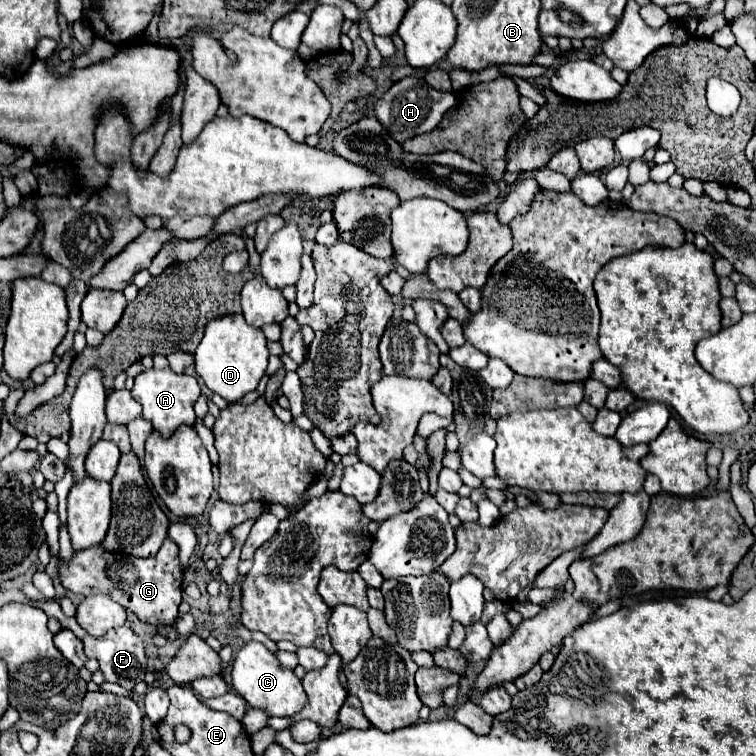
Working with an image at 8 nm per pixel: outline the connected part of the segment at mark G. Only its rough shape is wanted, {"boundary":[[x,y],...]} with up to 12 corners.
{"boundary":[[102,545],[58,557],[64,589],[106,593],[150,625],[182,601],[178,545],[154,557]]}

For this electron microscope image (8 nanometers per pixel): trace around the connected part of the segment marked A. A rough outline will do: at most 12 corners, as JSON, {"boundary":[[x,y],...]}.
{"boundary":[[170,367],[136,377],[132,395],[164,437],[194,425],[196,377]]}

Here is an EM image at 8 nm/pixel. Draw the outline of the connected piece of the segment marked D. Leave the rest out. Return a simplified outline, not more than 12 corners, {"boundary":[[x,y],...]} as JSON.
{"boundary":[[244,315],[210,319],[196,373],[228,403],[268,367],[266,337]]}

